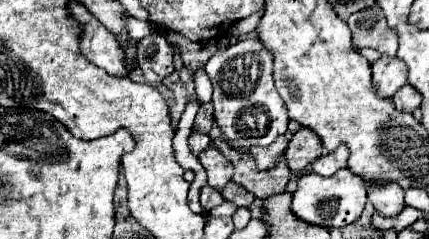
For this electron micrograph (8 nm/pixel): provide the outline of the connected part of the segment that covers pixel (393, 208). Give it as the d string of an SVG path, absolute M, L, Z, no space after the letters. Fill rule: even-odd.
M367 184L367 196L369 202L375 206L375 210L383 216L397 216L407 204L405 204L405 192L399 184Z

